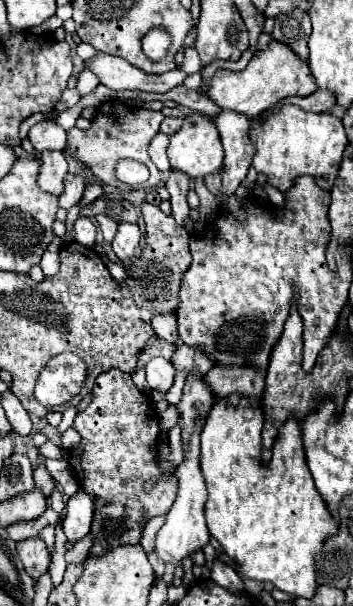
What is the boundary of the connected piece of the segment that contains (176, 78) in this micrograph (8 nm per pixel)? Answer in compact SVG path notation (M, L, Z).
M98 54L94 60L84 64L90 68L104 86L112 90L140 90L140 92L158 92L164 94L174 86L182 84L188 76L182 70L170 70L164 74L146 74L126 60L110 54Z

